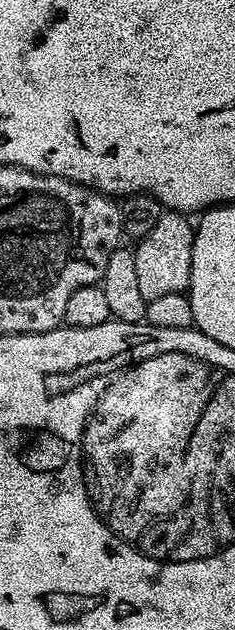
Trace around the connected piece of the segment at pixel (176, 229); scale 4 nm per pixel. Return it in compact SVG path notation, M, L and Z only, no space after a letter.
M167 209L146 235L133 247L136 260L136 281L140 283L140 292L149 300L156 296L164 296L167 292L181 294L189 291L190 277L192 276L192 244L194 243L195 227L189 222L185 213Z

